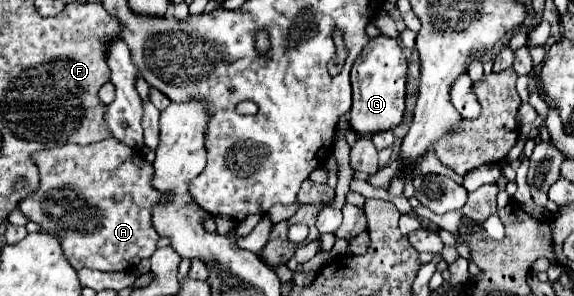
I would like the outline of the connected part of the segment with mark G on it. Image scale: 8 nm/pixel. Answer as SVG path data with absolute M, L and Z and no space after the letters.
M379 35L369 41L369 45L361 51L361 55L357 59L363 59L363 61L355 63L355 67L351 69L351 85L353 85L353 105L349 111L351 131L355 131L359 137L371 137L381 131L397 129L403 123L403 115L405 115L405 91L407 91L407 79L409 79L407 59L401 53L397 39Z

